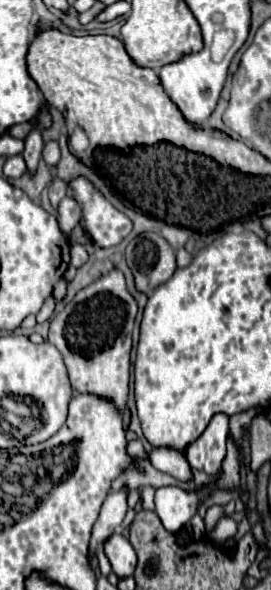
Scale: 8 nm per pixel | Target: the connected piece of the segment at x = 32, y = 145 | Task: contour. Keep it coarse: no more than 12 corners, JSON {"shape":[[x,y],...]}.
{"shape":[[40,130],[24,138],[28,174],[34,176],[44,146]]}

